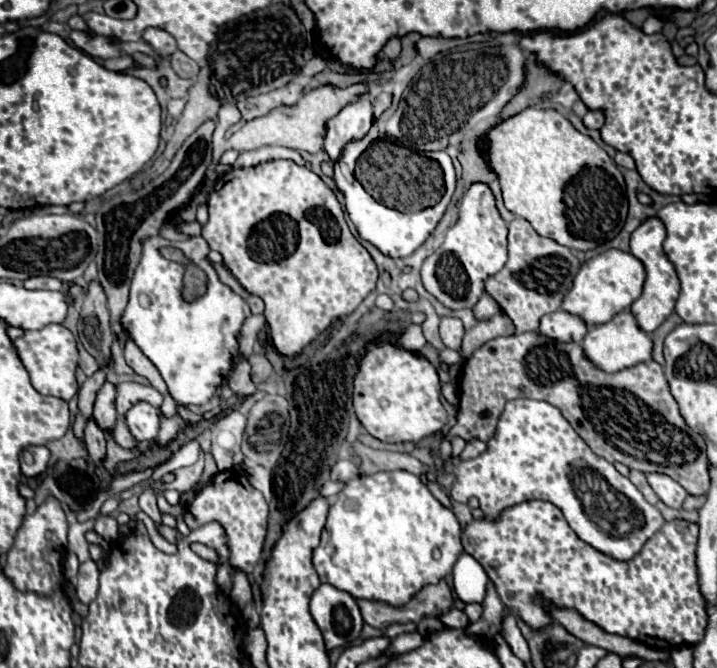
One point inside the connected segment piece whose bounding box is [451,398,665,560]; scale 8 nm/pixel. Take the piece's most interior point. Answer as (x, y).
(535, 454)

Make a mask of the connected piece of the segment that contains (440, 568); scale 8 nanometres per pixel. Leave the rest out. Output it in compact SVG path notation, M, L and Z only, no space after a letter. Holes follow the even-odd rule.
M395 470L359 476L347 482L329 508L321 542L313 552L313 566L321 582L329 582L339 590L349 592L353 598L381 600L391 606L403 606L413 594L417 594L417 590L421 590L421 586L447 578L461 552L461 528L455 514L429 492L419 476ZM435 548L441 554L439 558L433 556Z

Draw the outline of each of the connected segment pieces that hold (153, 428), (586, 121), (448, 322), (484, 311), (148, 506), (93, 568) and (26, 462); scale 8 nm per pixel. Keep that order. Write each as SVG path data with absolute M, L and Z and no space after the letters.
M137 402L125 412L125 424L135 440L153 440L159 432L159 410L147 402Z
M589 110L581 120L583 120L583 126L589 128L589 130L599 130L603 126L603 122L605 122L603 114L597 112L597 110Z
M447 316L447 318L441 318L441 340L447 348L451 350L457 350L461 352L461 340L463 340L463 322L459 318L453 318L453 316Z
M483 294L477 302L477 306L473 306L473 314L475 314L475 320L481 320L481 318L489 318L493 314L499 312L499 304L489 296L489 294Z
M149 486L147 490L141 492L141 496L139 496L139 508L147 516L151 516L151 520L155 524L161 524L161 512L157 508L157 490L155 490L155 486Z
M87 560L87 562L79 564L75 590L77 590L77 598L83 604L93 602L93 598L97 596L97 590L99 590L99 570L97 570L97 564L93 560Z
M27 446L21 456L21 472L25 476L37 476L47 468L49 462L49 448L47 446Z

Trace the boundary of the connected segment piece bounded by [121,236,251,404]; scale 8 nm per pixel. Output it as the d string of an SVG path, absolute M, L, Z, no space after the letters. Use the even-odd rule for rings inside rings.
M161 236L145 238L141 262L131 282L129 304L121 318L127 334L159 368L163 380L167 382L169 394L181 404L207 404L217 388L225 384L233 362L239 356L237 336L241 324L247 316L251 316L247 302L219 280L207 254L209 246L201 236L193 236L183 242L169 242ZM163 246L179 248L207 274L207 290L203 296L193 302L183 298L185 266L163 258L159 252Z

